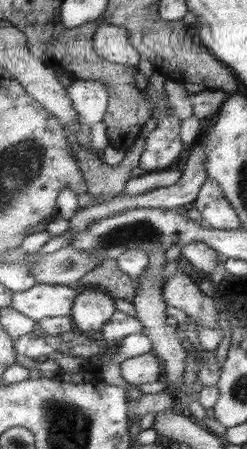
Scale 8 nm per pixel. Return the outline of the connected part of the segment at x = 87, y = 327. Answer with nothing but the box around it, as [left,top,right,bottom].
[70,287,115,337]

